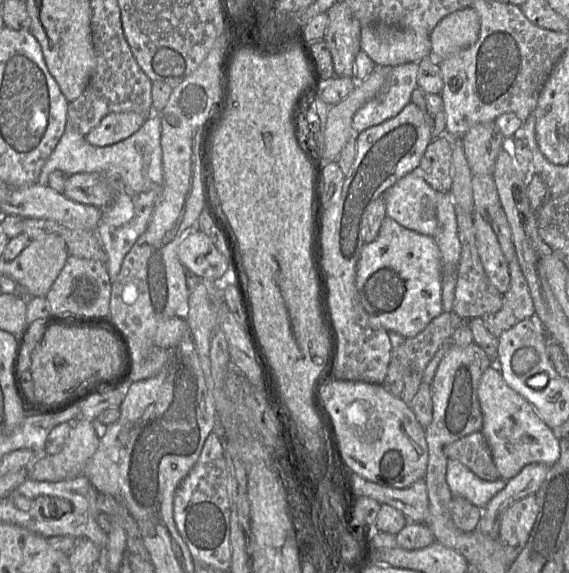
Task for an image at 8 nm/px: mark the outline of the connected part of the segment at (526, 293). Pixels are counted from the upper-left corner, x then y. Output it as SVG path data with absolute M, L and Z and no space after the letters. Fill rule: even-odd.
M518 258L508 263L510 284L503 293L502 307L482 316L486 328L496 337L516 323L534 315L535 307Z

